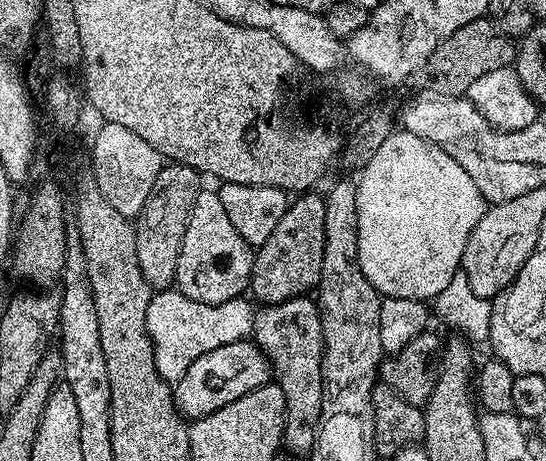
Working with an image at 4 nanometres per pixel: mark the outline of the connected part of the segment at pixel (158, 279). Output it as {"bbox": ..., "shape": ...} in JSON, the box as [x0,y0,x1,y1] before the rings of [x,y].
{"bbox":[134,163,202,290],"shape":[[[179,163],[165,164],[154,183],[152,196],[134,219],[138,243],[138,267],[142,267],[142,275],[153,290],[169,288],[176,280],[178,255],[182,251],[186,223],[190,223],[194,199],[202,191],[200,181],[202,174],[194,167]]]}

